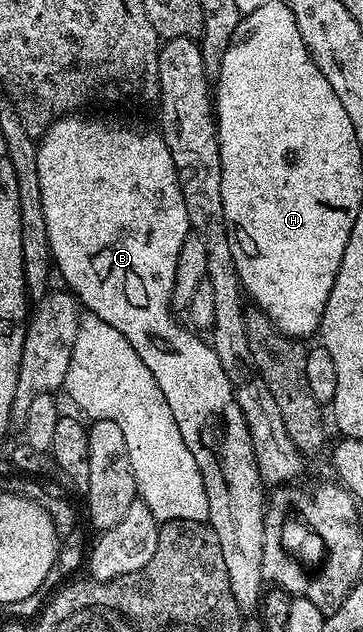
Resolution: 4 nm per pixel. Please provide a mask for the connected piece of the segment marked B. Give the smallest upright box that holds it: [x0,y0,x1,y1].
[37,114,265,614]

